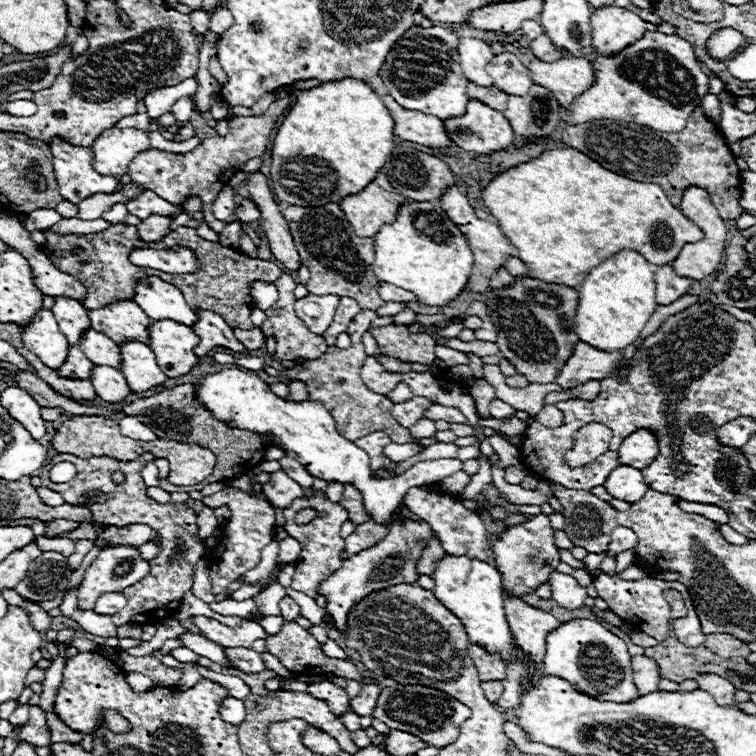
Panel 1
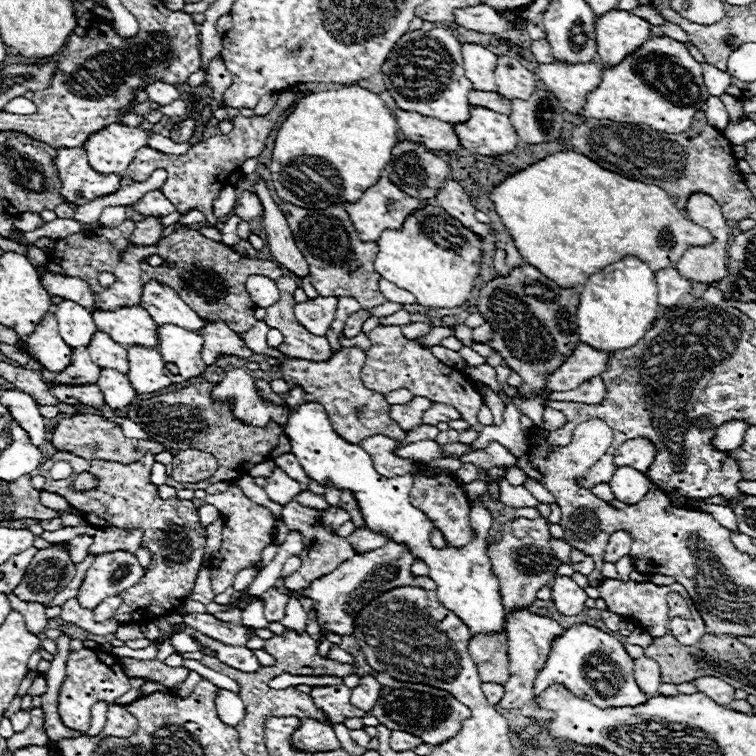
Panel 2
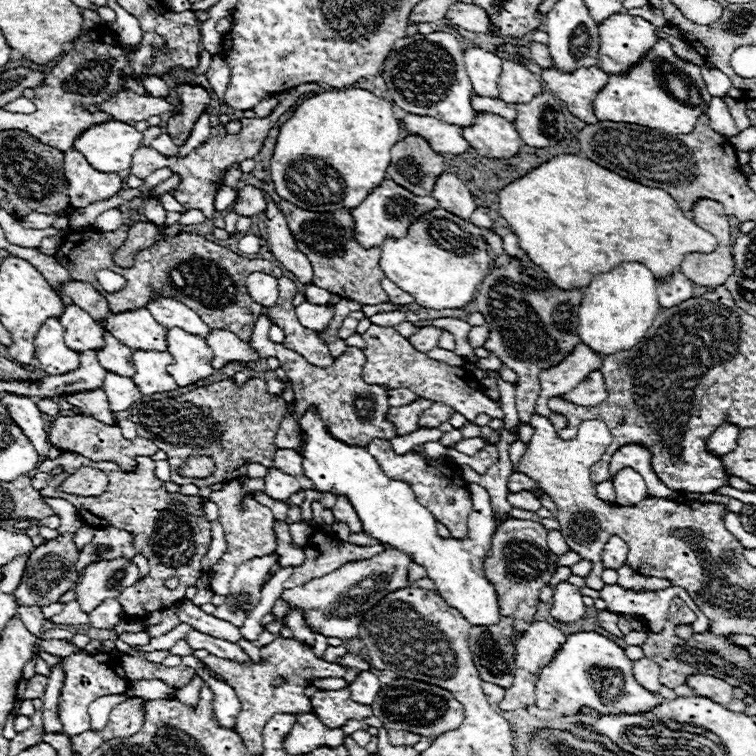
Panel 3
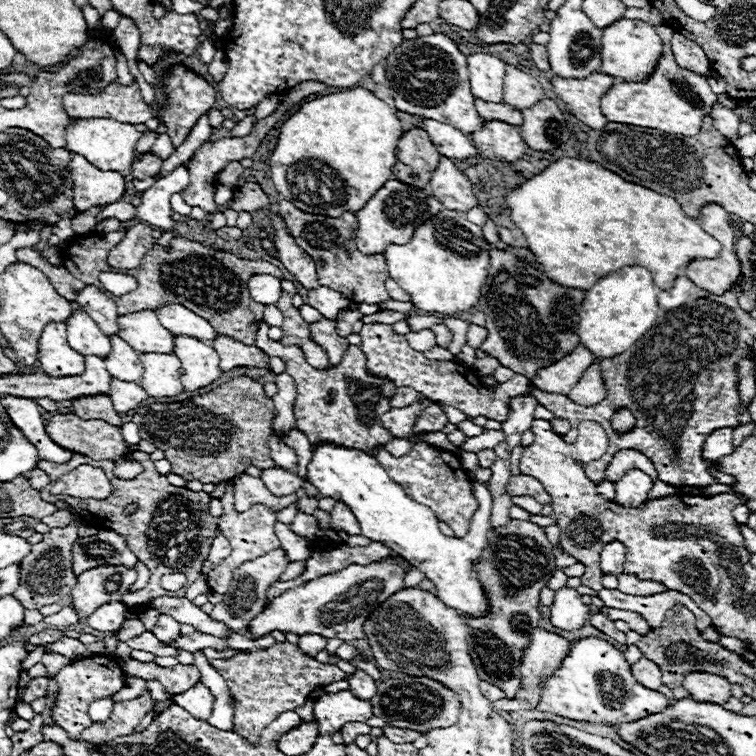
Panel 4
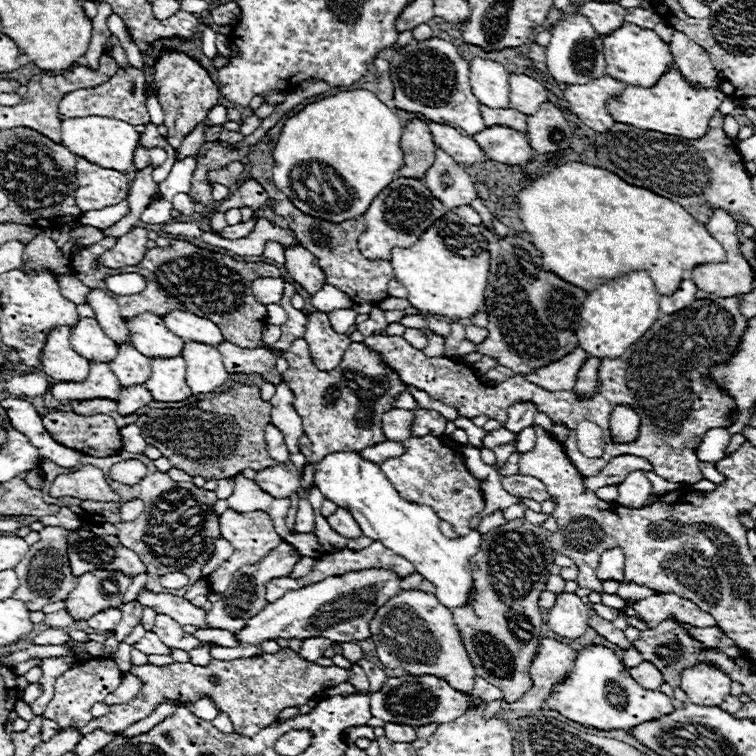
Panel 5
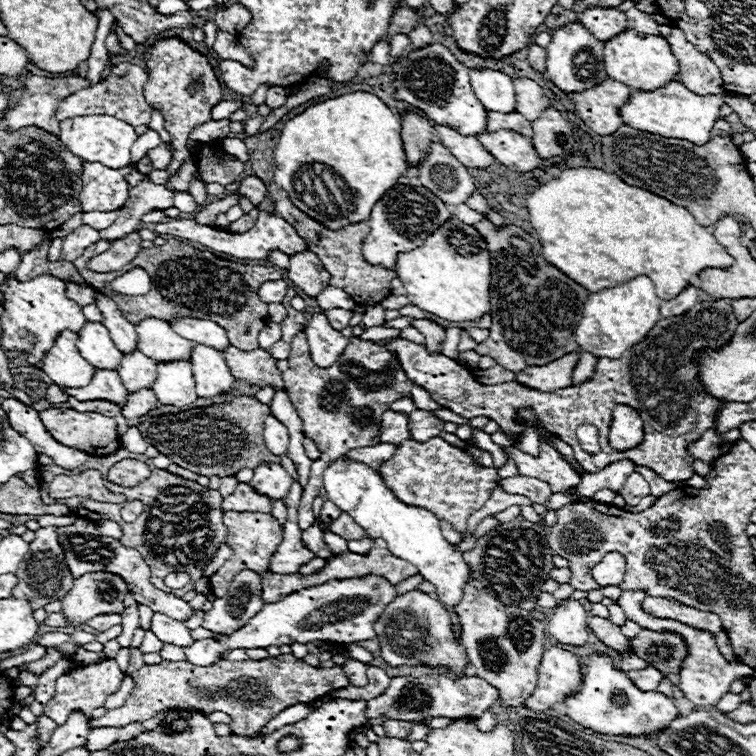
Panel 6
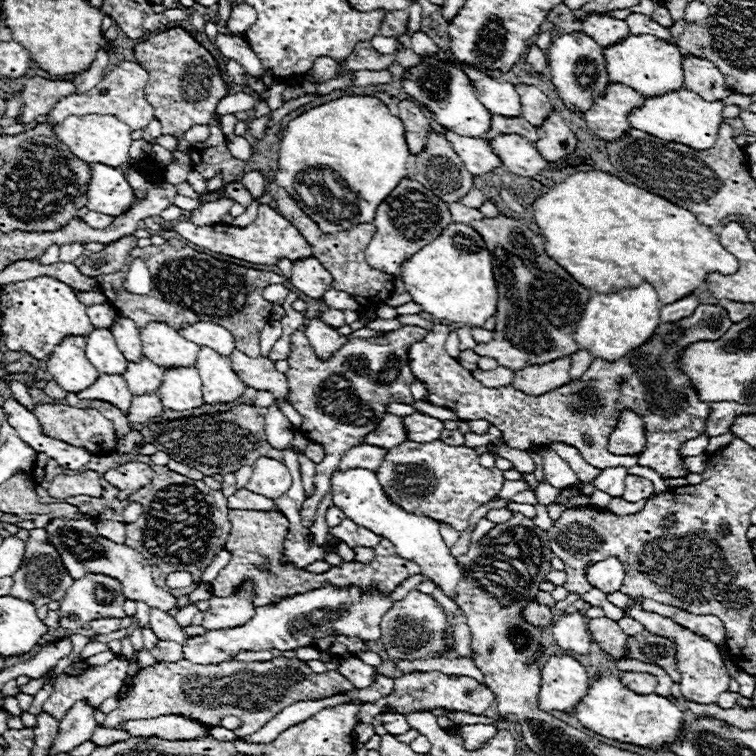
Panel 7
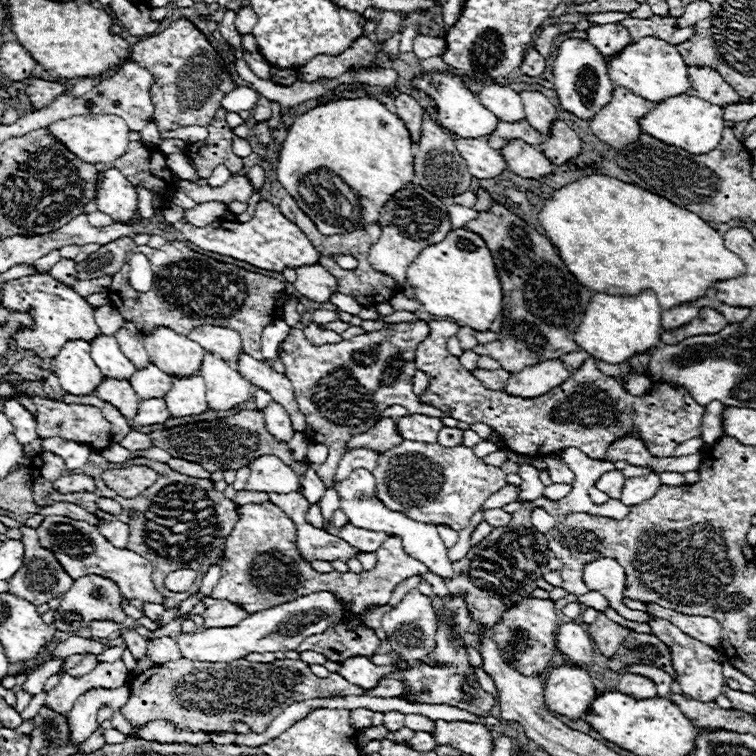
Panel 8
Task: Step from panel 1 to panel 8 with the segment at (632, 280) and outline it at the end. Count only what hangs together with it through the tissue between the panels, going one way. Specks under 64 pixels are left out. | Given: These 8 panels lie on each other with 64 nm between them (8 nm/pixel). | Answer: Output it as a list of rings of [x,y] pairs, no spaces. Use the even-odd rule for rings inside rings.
[[[644,290],[636,296],[612,296],[596,292],[586,306],[582,322],[574,334],[574,340],[590,356],[608,364],[622,364],[642,350],[654,350],[662,332],[660,302],[652,290]]]

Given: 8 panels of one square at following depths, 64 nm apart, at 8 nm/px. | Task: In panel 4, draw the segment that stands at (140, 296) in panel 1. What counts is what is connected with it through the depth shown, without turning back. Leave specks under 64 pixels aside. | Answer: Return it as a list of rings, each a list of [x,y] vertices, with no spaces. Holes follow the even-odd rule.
[[[168,304],[168,306],[160,306],[158,310],[154,310],[158,320],[162,322],[162,326],[166,326],[172,334],[190,334],[196,338],[206,340],[214,340],[218,336],[218,332],[198,314],[194,314],[192,310],[180,306],[180,304]]]

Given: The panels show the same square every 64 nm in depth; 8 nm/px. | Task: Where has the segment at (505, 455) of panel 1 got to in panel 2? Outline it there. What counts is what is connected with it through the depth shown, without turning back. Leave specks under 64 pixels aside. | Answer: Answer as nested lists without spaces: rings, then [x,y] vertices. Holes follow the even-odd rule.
[[[490,442],[488,448],[480,450],[480,452],[472,452],[472,454],[466,454],[466,460],[462,462],[472,462],[476,464],[480,470],[490,470],[494,466],[518,466],[518,458],[506,448],[502,446],[500,442]],[[478,454],[478,456],[476,456]]]

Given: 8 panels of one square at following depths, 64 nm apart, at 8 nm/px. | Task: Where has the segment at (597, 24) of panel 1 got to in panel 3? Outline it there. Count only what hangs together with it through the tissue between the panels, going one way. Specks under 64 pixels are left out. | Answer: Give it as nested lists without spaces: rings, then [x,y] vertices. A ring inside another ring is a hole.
[[[624,12],[608,16],[598,26],[598,32],[600,32],[600,50],[598,50],[598,54],[600,54],[602,70],[606,70],[606,74],[618,74],[622,70],[626,70],[626,66],[630,66],[630,62],[638,62],[638,58],[642,58],[642,54],[646,50],[650,50],[650,46],[658,40],[654,30],[656,28],[640,16],[630,16],[630,14],[624,14]]]

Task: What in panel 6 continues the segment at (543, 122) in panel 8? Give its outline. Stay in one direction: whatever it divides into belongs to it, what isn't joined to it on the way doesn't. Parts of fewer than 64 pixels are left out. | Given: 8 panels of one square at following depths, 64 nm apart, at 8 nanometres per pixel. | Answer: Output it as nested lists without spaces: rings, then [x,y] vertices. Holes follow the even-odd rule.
[[[516,78],[512,80],[514,94],[516,94],[516,112],[526,116],[528,120],[538,118],[546,106],[550,106],[544,90],[530,78]]]

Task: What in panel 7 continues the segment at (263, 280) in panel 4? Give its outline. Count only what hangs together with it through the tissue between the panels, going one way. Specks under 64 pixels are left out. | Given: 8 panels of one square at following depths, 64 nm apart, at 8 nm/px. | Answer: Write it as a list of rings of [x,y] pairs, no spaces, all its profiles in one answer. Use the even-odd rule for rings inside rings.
[[[270,284],[270,286],[266,286],[266,288],[264,288],[262,296],[264,296],[264,300],[268,300],[268,302],[282,304],[282,302],[284,302],[284,298],[288,296],[288,288],[286,288],[284,284]]]

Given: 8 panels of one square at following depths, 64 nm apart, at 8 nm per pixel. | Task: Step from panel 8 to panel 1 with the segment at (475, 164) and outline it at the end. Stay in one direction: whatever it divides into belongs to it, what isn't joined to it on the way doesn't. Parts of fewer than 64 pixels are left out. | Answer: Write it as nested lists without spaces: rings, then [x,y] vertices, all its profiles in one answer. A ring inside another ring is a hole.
[[[384,94],[380,98],[394,118],[394,134],[400,140],[408,140],[424,146],[438,146],[438,148],[452,144],[444,132],[442,120],[416,110],[406,110],[394,98],[390,98],[390,94]]]

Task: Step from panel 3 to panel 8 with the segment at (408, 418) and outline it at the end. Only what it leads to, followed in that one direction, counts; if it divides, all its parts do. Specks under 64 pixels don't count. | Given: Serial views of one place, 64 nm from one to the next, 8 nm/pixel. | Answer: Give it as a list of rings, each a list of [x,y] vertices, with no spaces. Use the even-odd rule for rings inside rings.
[[[382,418],[372,430],[366,434],[358,434],[358,438],[352,438],[348,442],[348,450],[352,448],[372,448],[374,452],[386,452],[392,450],[402,442],[402,436],[396,428],[394,418]]]

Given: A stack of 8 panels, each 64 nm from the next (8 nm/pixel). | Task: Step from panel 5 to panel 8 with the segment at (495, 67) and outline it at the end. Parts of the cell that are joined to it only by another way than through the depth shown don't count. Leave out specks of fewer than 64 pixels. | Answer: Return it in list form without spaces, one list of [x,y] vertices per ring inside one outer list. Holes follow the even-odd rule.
[[[484,84],[476,96],[482,106],[486,106],[492,114],[496,114],[504,122],[518,122],[524,120],[524,108],[518,92],[510,86],[500,84]]]

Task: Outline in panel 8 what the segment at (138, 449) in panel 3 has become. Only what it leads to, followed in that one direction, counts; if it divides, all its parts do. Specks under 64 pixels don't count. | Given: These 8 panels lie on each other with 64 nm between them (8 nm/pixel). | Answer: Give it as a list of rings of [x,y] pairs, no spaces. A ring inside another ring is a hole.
[[[32,398],[34,404],[38,406],[38,434],[42,438],[52,438],[60,436],[78,444],[90,446],[94,452],[100,452],[112,444],[112,434],[110,434],[110,422],[102,416],[98,408],[90,405],[65,404],[56,400],[46,400],[46,398]]]

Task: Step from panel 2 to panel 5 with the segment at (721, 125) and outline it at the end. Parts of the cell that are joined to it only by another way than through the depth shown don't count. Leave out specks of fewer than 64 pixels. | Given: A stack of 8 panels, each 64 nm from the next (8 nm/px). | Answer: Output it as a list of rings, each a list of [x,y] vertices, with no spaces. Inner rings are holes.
[[[724,114],[722,120],[724,120],[724,126],[722,128],[724,128],[726,136],[728,138],[736,138],[738,136],[738,130],[740,130],[740,124],[736,122],[736,118],[732,114]]]

